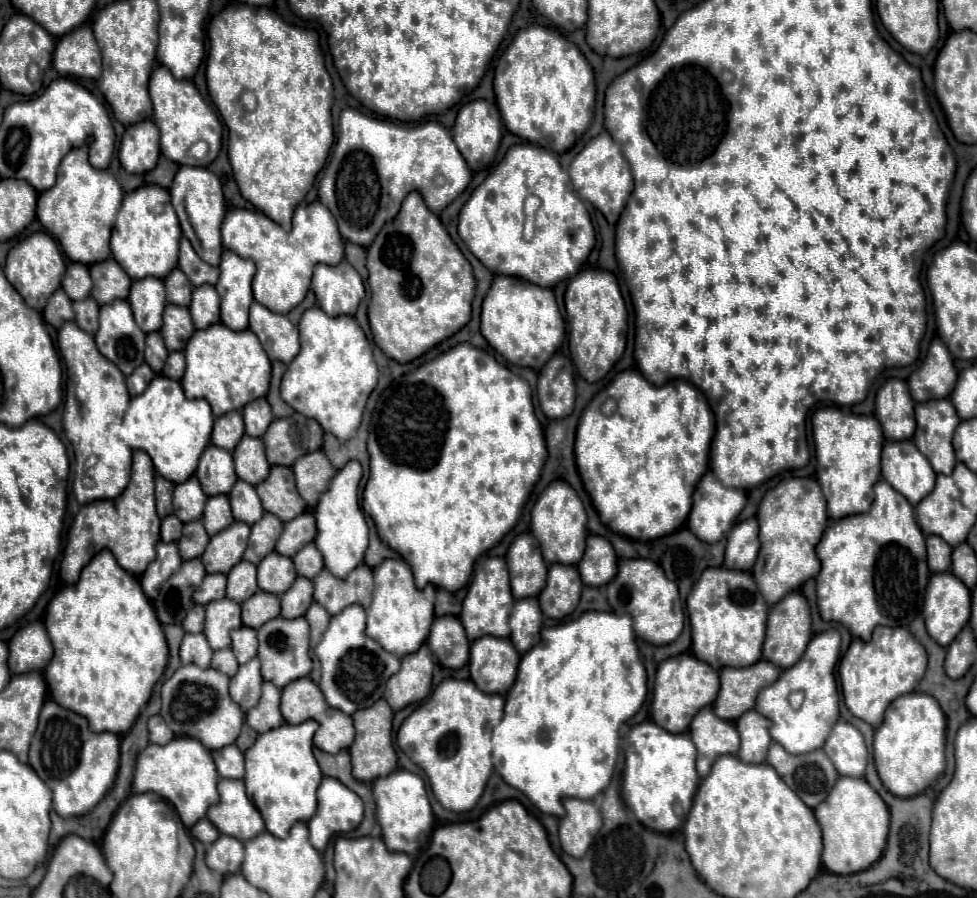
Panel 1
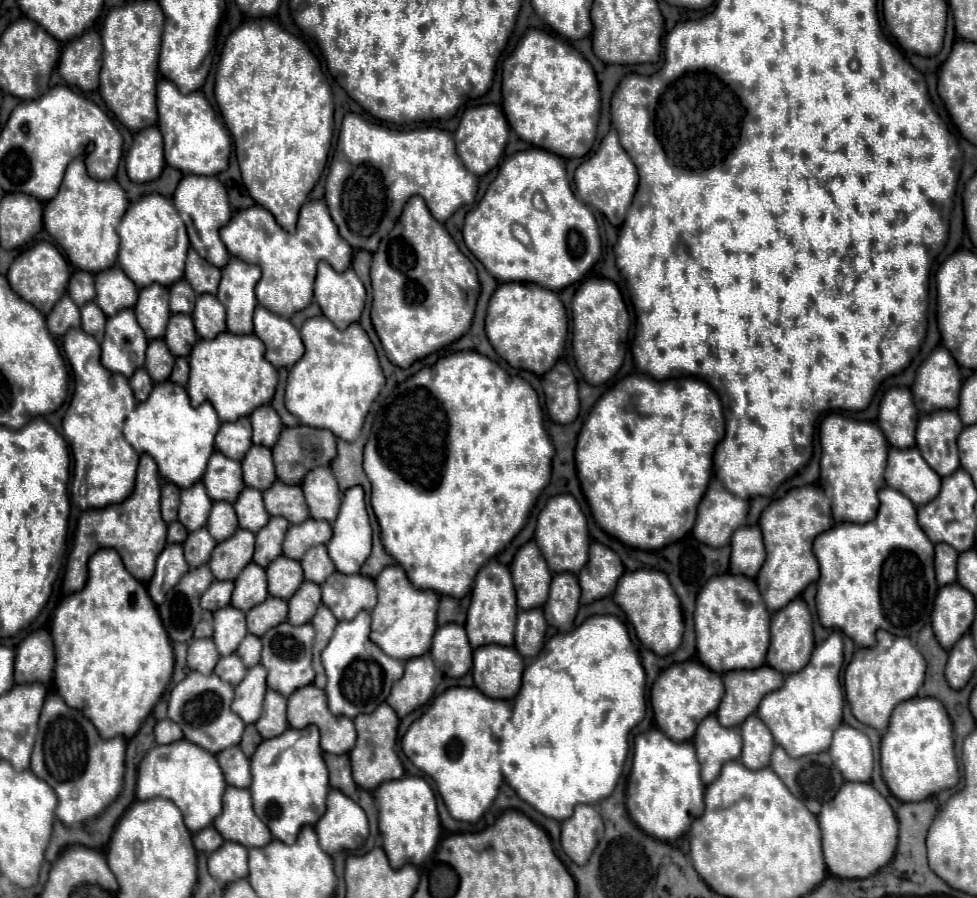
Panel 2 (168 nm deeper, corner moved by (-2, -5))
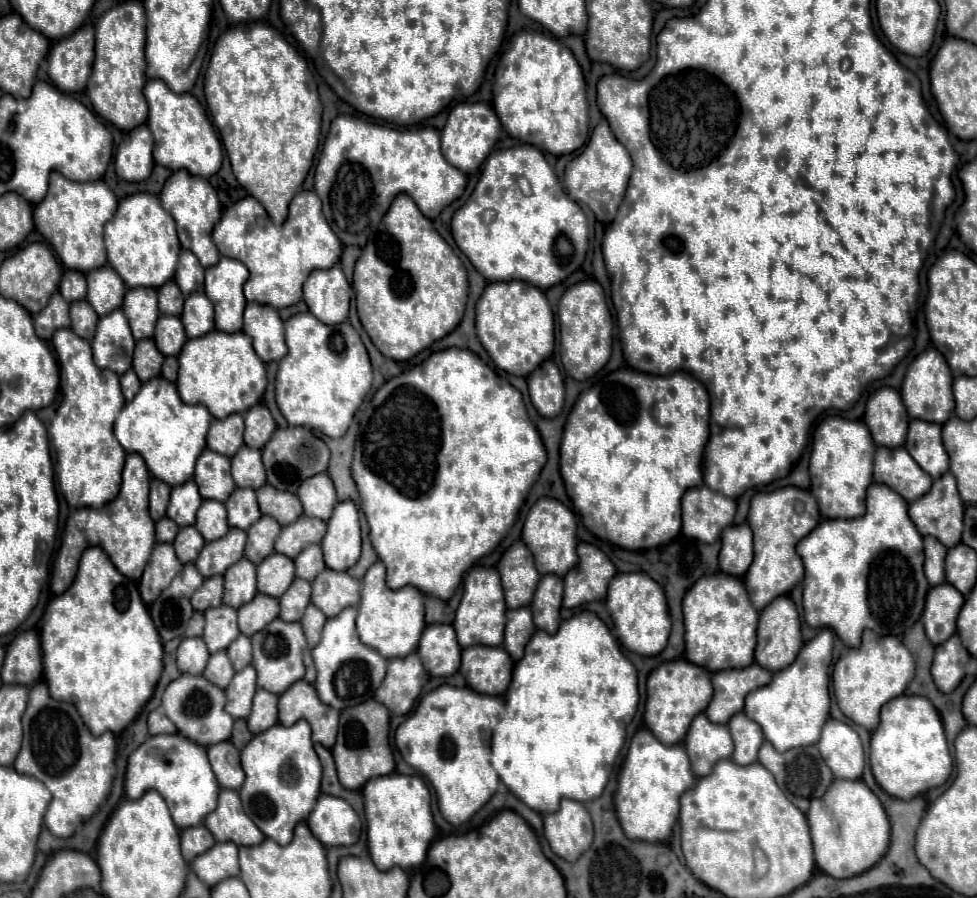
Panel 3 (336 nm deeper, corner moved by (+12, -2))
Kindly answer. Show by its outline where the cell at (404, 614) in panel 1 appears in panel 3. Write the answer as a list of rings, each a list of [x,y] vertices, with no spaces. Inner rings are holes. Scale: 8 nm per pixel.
[[[376,561],[362,579],[362,599],[358,605],[358,635],[364,645],[378,651],[386,659],[406,657],[406,653],[416,651],[420,635],[424,631],[424,593],[408,585],[406,589],[392,591],[384,585],[384,565]]]

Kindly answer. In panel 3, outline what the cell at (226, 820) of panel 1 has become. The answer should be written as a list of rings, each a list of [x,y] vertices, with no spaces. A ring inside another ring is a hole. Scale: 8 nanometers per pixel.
[[[234,789],[220,791],[218,807],[206,817],[204,825],[214,833],[216,841],[232,841],[236,845],[260,845],[264,841],[264,833],[246,817]]]

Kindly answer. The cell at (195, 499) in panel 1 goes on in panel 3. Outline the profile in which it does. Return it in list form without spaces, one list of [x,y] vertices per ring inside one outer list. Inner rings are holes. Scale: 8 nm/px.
[[[194,481],[174,487],[172,497],[170,497],[170,505],[168,505],[168,517],[172,521],[176,521],[180,527],[194,525],[196,511],[200,507],[200,503],[202,503],[202,497],[200,497]]]

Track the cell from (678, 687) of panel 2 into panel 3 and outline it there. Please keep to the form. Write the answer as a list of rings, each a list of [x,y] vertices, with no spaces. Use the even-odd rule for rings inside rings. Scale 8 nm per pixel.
[[[674,659],[662,663],[648,677],[648,699],[646,699],[644,722],[658,741],[664,745],[676,745],[684,741],[690,721],[706,709],[712,697],[710,673],[686,659]]]

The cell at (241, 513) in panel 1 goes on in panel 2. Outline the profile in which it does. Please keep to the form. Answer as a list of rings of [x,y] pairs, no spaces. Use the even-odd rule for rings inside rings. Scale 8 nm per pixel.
[[[244,488],[234,504],[234,510],[238,514],[240,528],[248,528],[254,534],[270,520],[262,502],[262,492],[256,488]]]

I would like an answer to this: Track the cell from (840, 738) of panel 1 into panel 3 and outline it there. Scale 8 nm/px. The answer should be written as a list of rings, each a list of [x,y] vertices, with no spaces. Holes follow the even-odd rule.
[[[828,719],[822,727],[818,749],[836,779],[860,779],[864,769],[864,749],[858,733],[844,721]]]

